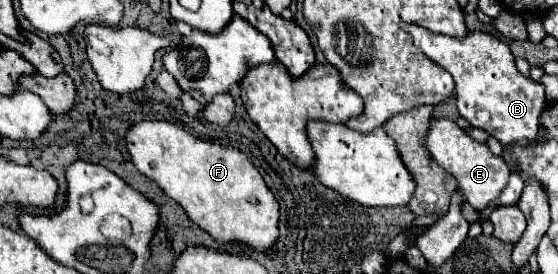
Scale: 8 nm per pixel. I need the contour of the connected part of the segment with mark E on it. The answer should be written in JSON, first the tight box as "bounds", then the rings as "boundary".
{"bounds":[424,118,510,212],"boundary":[[[446,118],[434,120],[424,142],[430,156],[458,180],[458,188],[464,192],[468,204],[474,206],[478,212],[482,212],[490,202],[494,202],[506,188],[510,178],[510,168],[506,160],[494,156],[486,144],[468,136],[456,122]]]}

